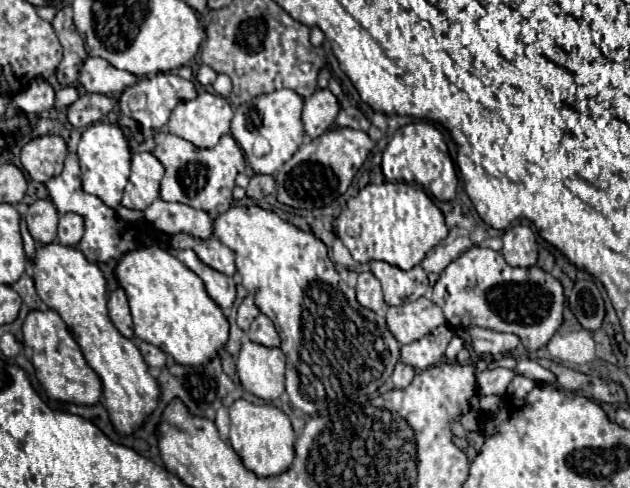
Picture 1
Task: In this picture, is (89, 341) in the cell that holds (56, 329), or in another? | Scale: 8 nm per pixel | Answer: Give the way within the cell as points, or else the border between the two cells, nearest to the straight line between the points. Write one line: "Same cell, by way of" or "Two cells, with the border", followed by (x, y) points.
Two cells, with the border (48, 309), (55, 310), (62, 317), (72, 336), (74, 336), (74, 340), (80, 345), (88, 366), (100, 376), (103, 392), (102, 402)

